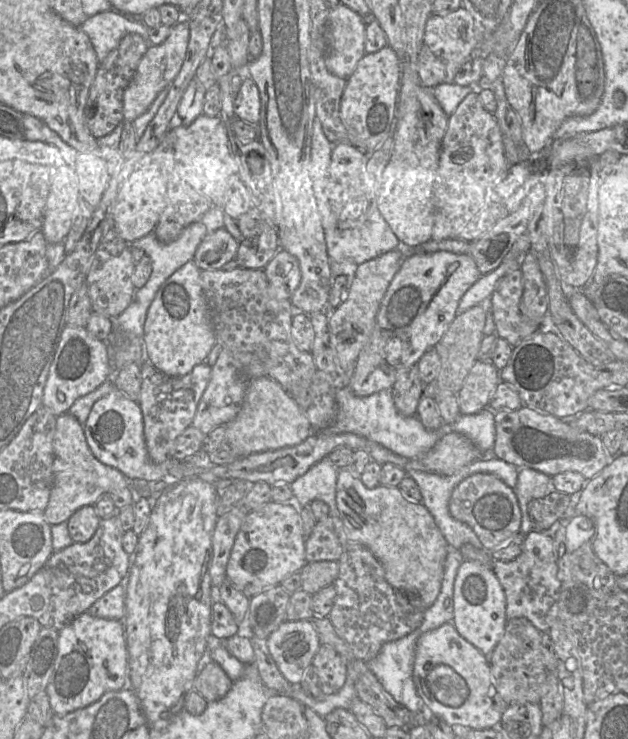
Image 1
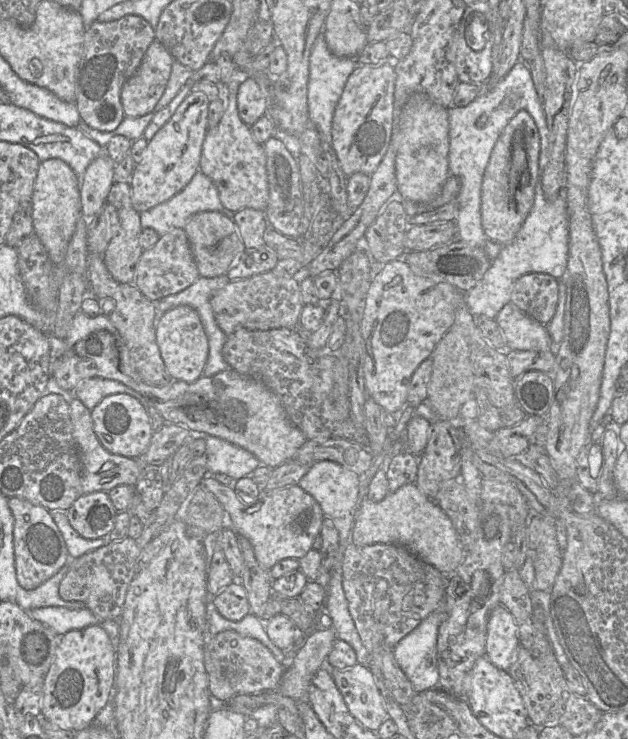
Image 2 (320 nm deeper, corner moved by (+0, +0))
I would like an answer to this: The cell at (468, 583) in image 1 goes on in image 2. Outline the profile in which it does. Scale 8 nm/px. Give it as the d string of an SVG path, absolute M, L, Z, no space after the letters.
M501 605L489 614L485 654L494 666L507 672L520 646L517 626L513 616Z

